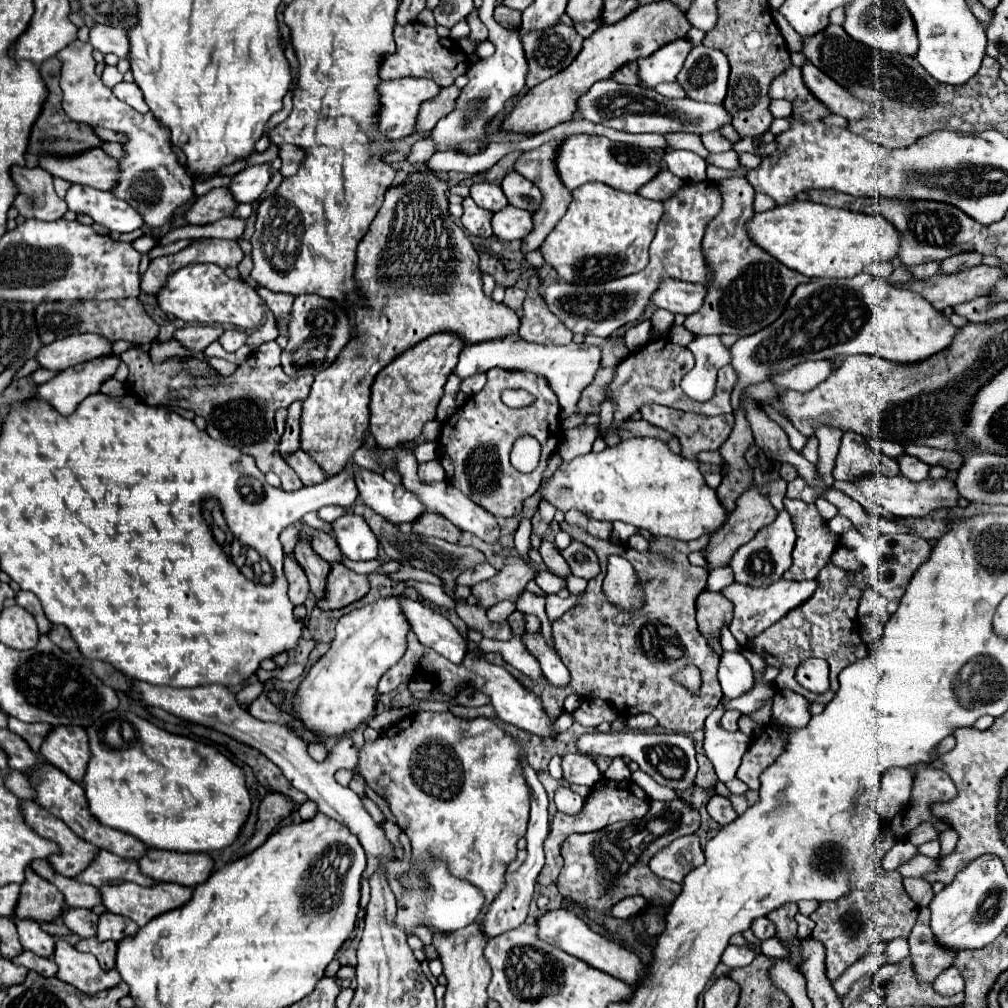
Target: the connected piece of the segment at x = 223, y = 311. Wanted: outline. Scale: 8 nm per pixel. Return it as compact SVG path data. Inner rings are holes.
M195 264L171 274L167 286L157 294L163 312L175 314L187 324L231 324L239 328L257 328L263 318L263 300L245 280L231 280L223 268Z

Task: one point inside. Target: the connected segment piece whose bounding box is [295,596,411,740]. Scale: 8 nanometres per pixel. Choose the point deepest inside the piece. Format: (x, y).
(338, 694)

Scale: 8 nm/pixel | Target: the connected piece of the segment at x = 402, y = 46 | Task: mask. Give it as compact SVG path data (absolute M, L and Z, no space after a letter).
M411 22L407 26L395 26L395 44L397 52L393 56L387 56L381 64L379 76L381 80L397 80L397 78L431 78L439 82L441 86L451 86L457 76L467 72L469 60L463 52L463 48L457 50L457 42L451 38L439 38L435 28L423 26L421 22Z

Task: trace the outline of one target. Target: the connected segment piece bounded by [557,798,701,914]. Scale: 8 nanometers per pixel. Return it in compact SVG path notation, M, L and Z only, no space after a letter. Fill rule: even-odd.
M677 798L677 800L671 800L671 802L653 800L647 816L643 816L643 818L637 818L637 820L631 820L631 822L617 822L617 824L611 824L611 826L599 830L599 832L591 832L591 834L571 834L563 842L563 848L561 848L561 854L565 858L565 866L563 866L561 874L559 874L557 890L561 892L561 896L571 896L571 900L583 904L587 910L605 912L605 914L611 910L611 906L615 906L623 898L635 896L635 894L649 894L649 896L653 896L657 908L667 908L679 896L681 886L675 884L675 882L657 878L649 870L647 862L661 848L671 844L675 838L697 832L699 824L701 824L701 814L689 802L685 802L683 798Z

